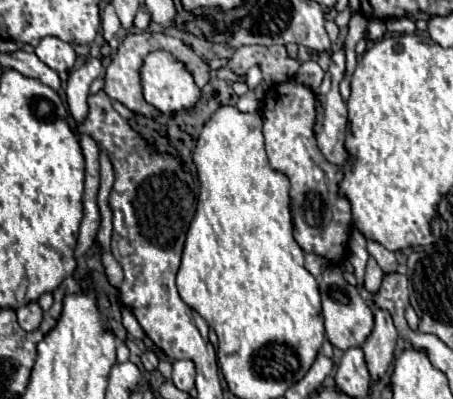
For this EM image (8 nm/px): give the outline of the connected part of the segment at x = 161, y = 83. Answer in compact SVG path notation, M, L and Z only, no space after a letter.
M154 50L150 52L142 66L140 66L140 84L142 84L142 94L144 100L160 110L162 114L180 114L180 112L190 112L196 108L196 104L202 98L202 88L196 86L192 72L186 68L184 62L174 58L170 52L164 50Z

